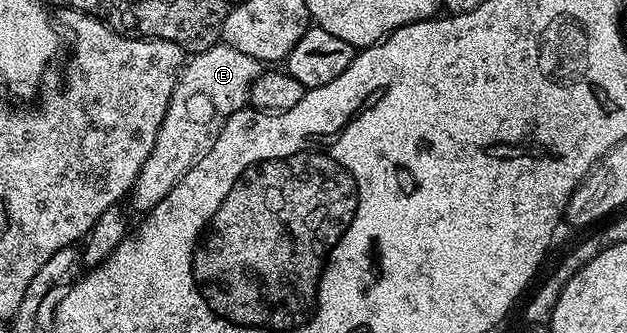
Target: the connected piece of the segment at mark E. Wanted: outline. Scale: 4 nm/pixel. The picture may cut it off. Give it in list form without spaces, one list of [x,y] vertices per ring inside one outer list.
[[[220,42],[188,57],[171,94],[163,124],[159,126],[155,146],[133,183],[131,201],[135,211],[147,214],[156,204],[163,202],[163,198],[167,198],[169,191],[197,163],[202,151],[212,145],[231,113],[249,104],[253,79],[262,71],[262,61],[239,54],[239,50],[231,50],[231,46]]]

